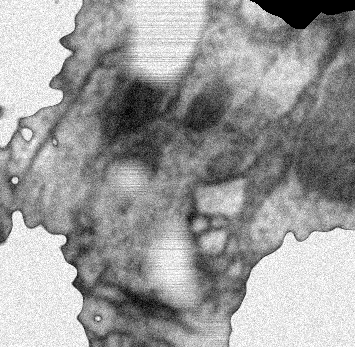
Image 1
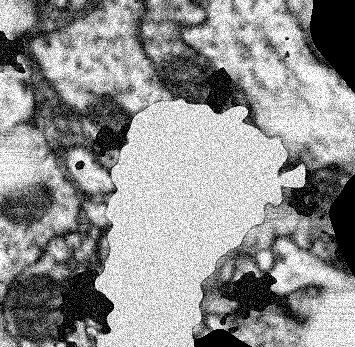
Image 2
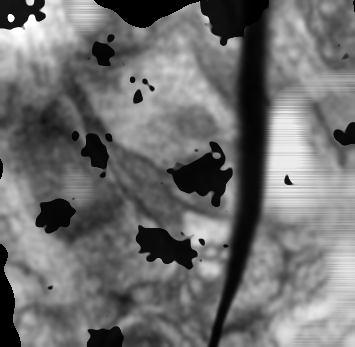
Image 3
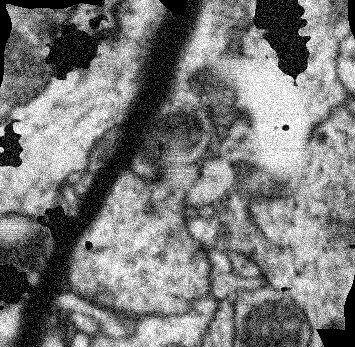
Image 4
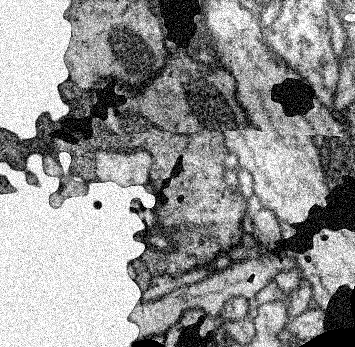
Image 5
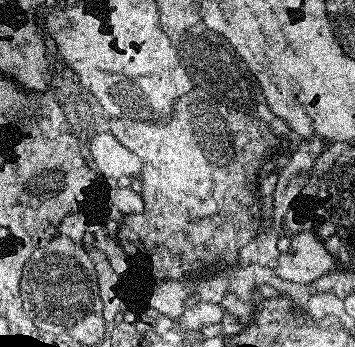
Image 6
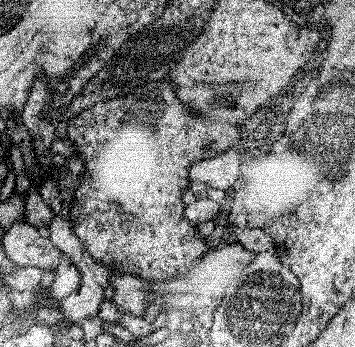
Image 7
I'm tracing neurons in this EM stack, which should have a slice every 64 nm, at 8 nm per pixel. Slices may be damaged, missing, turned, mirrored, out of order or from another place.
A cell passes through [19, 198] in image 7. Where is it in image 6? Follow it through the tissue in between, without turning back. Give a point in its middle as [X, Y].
[326, 229]

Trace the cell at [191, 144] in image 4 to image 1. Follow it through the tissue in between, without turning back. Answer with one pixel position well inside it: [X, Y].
[237, 88]

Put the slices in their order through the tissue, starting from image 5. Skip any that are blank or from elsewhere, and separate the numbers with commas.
5, 1, 3, 7, 6, 2, 4

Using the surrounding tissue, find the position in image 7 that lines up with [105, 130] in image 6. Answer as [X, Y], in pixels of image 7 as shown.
[236, 143]

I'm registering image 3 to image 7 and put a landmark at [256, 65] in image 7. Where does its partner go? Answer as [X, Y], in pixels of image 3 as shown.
[146, 118]

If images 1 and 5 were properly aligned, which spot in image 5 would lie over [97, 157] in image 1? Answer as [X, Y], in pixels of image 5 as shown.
[252, 97]

